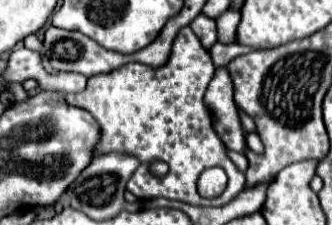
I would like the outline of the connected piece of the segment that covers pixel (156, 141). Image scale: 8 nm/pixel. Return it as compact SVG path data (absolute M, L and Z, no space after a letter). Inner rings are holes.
M184 26L176 34L176 38L174 38L168 62L164 66L152 68L152 66L146 66L146 64L140 64L140 62L124 64L124 66L120 66L120 68L116 68L112 72L96 74L92 78L88 78L88 86L82 92L78 92L78 94L64 94L64 100L70 106L88 110L94 116L94 120L98 122L98 126L100 126L100 140L94 146L94 156L108 154L108 152L120 152L120 154L130 154L130 156L140 160L140 166L136 168L136 172L128 180L128 190L132 194L136 194L138 198L144 198L144 200L150 200L150 198L170 198L170 200L188 202L188 204L196 204L196 206L224 206L240 190L244 190L246 178L234 166L234 162L228 158L228 148L222 144L220 136L216 134L216 130L212 126L210 110L204 104L204 93L214 72L215 67L208 50L200 44L200 40L192 32L192 28ZM152 160L164 160L166 164L170 164L170 172L164 178L152 176L148 172L148 164ZM212 166L220 166L220 168L226 170L228 186L226 186L226 190L220 196L208 200L208 198L200 198L198 196L196 180L198 180L198 176L206 168L212 168Z

